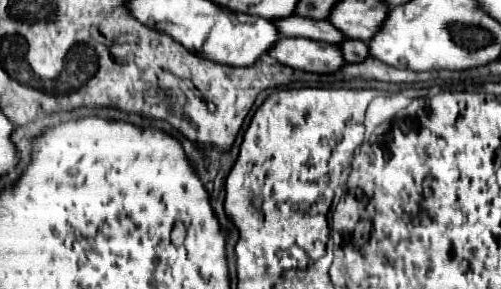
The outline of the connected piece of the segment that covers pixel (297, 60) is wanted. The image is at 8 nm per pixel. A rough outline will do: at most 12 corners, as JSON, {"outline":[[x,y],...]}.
{"outline":[[282,38],[268,54],[316,74],[346,66],[338,46]]}

